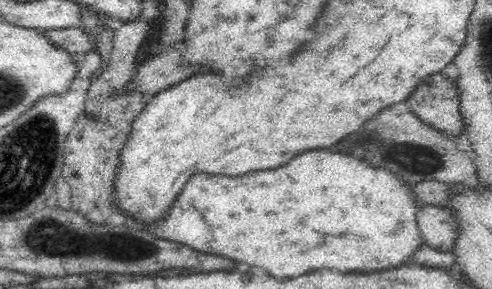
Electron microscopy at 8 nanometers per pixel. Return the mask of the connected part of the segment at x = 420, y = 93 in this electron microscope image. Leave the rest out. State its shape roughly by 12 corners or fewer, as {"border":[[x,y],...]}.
{"border":[[430,75],[406,102],[450,137],[467,133],[457,81]]}

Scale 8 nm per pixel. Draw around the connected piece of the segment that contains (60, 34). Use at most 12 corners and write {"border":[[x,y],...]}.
{"border":[[80,28],[38,30],[71,57],[93,48]]}

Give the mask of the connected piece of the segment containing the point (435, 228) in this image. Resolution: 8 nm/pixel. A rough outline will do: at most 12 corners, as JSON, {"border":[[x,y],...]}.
{"border":[[451,207],[417,212],[425,244],[448,252],[459,237]]}

